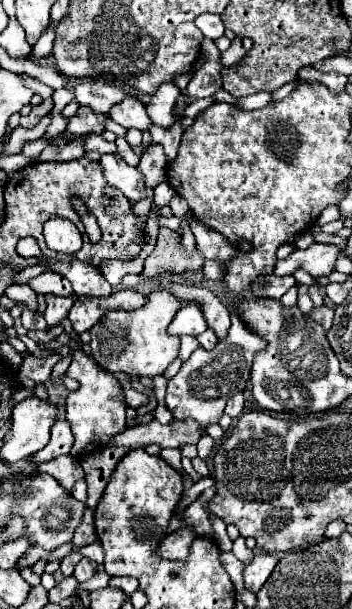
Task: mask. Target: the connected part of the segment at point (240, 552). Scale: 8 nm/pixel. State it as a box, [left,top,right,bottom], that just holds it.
[232,536,254,564]

